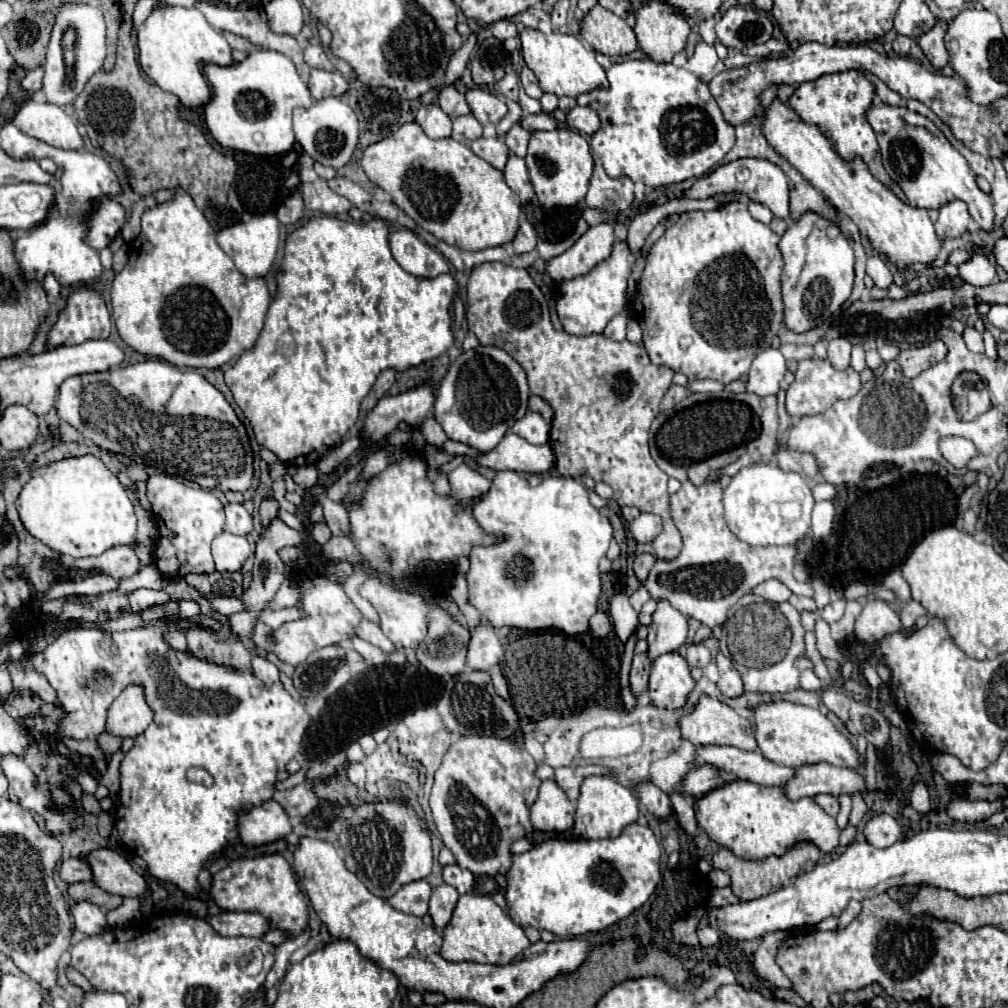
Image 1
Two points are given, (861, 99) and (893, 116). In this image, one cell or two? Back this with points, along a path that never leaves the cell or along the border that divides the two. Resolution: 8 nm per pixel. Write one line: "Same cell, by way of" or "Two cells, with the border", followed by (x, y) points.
Two cells, with the border (875, 102), (866, 111), (866, 119), (876, 134), (884, 167), (892, 181)

